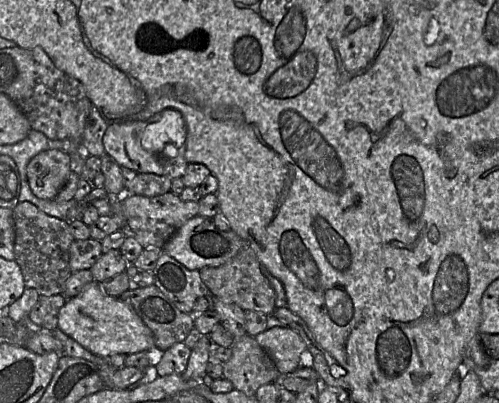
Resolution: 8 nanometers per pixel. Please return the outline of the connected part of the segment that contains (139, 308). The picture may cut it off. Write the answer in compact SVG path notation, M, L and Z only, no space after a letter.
M155 284L129 289L118 298L131 306L152 331L155 348L160 351L184 342L194 328L193 316L181 312Z

